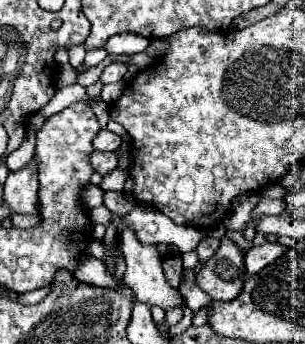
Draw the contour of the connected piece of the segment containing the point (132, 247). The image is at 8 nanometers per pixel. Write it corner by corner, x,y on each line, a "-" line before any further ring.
117,230
117,240
119,240
119,246
125,254
125,264
127,264
123,278
125,278
125,284
129,284
129,288
133,288
135,298
147,306
159,306
165,312
171,308
183,308
183,298
181,298
179,290
169,286
169,282
165,280
161,260
157,258
157,248
155,246
143,246
131,230

